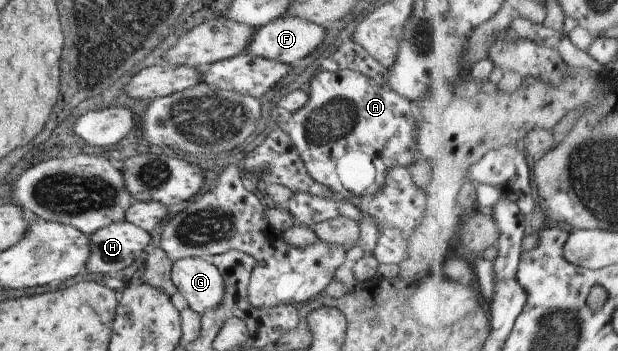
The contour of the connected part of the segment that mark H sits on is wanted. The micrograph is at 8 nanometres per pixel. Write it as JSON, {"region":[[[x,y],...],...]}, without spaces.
{"region":[[[124,220],[99,228],[89,236],[89,257],[86,272],[108,276],[128,268],[144,254],[150,233]]]}

